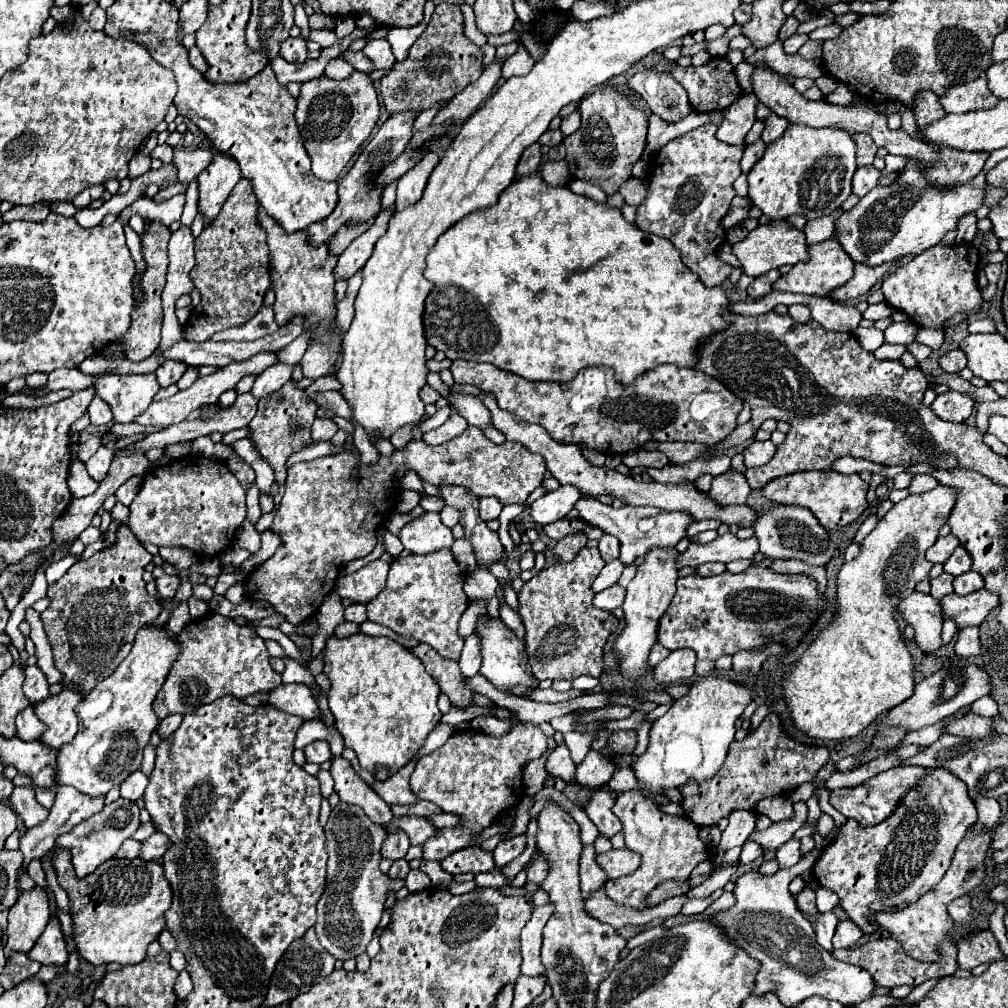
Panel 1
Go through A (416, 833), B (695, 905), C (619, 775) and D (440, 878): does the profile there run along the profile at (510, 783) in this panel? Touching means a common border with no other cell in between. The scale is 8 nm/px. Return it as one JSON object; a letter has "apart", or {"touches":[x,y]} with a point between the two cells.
{"A":{"touches":[431,838]},"B":"apart","C":"apart","D":{"touches":[432,859]}}

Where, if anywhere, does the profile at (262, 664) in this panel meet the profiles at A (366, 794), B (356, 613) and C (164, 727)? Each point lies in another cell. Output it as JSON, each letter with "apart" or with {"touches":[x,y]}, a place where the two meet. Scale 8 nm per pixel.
{"A":"apart","B":"apart","C":{"touches":[171,714]}}

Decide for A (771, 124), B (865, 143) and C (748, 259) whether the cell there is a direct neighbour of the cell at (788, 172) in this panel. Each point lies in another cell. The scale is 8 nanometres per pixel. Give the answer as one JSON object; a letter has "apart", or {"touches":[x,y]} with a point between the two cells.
{"A":{"touches":[781,136]},"B":{"touches":[855,149]},"C":{"touches":[778,220]}}

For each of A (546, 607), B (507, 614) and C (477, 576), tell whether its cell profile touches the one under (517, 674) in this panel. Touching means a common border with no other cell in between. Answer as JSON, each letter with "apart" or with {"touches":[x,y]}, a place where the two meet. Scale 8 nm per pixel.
{"A":{"touches":[529,664]},"B":{"touches":[511,630]},"C":{"touches":[492,617]}}

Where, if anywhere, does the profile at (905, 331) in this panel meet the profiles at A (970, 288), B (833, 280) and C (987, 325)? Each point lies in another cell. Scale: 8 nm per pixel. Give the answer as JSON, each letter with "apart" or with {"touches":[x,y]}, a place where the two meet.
{"A":{"touches":[914,323]},"B":"apart","C":"apart"}

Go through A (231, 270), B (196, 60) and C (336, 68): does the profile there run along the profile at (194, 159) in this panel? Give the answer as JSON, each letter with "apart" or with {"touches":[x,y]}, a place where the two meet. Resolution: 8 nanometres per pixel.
{"A":"apart","B":"apart","C":"apart"}

